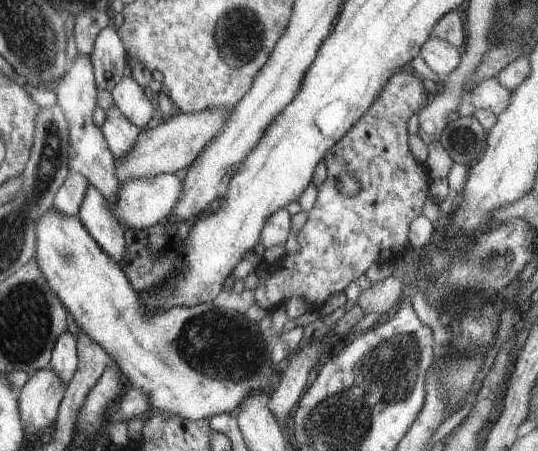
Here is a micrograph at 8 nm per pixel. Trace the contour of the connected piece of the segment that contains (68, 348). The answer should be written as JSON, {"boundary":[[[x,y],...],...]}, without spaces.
{"boundary":[[[68,329],[56,339],[50,364],[59,378],[69,383],[78,366],[78,349],[76,338]]]}

